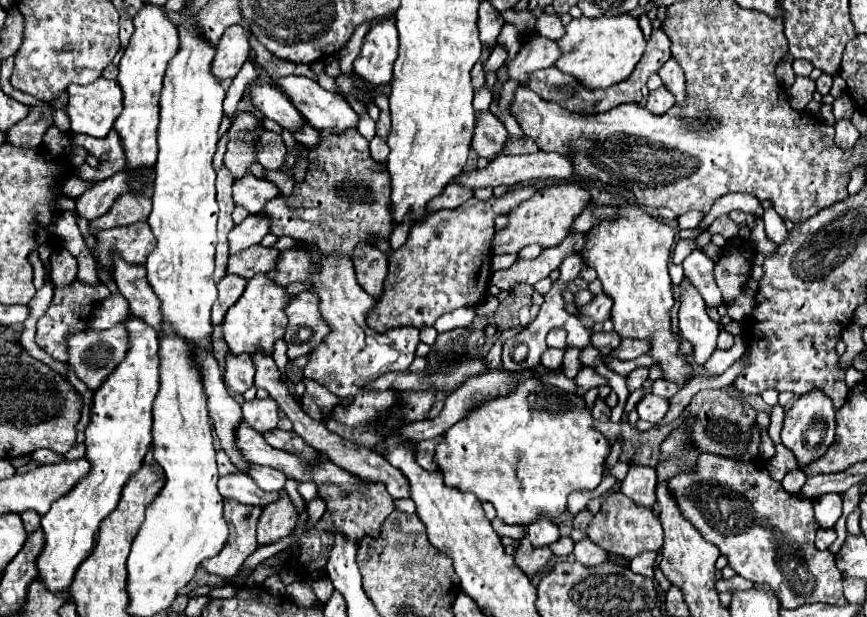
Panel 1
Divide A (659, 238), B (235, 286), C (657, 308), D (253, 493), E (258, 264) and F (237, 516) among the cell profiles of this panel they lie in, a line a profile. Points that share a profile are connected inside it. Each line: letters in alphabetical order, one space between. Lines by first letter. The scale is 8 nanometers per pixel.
A C
B
D
E
F

